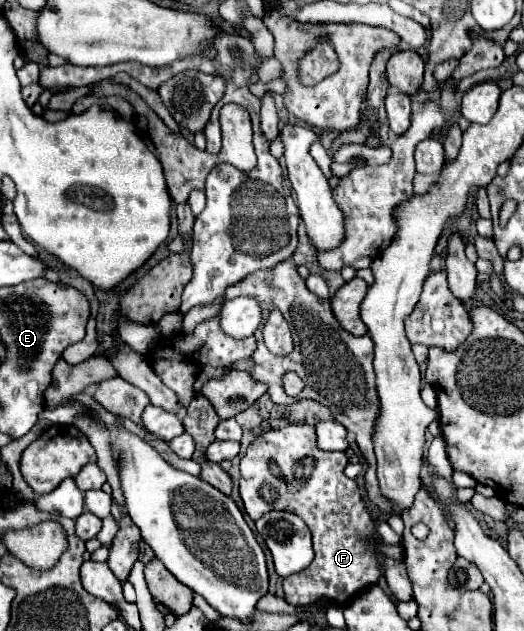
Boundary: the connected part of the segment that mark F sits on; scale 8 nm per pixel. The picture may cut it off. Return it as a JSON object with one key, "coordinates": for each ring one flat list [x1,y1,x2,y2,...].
{"coordinates":[[289,424,259,434,239,462,239,492,251,520,271,510,285,510,297,514,313,534,315,560,301,574,283,580,285,600,293,606,307,606,321,598,345,606,353,596,377,584,383,574,379,554,369,544,375,522,361,500,357,482,343,472,347,464,345,452,321,452,317,448,317,434,309,424]]}

